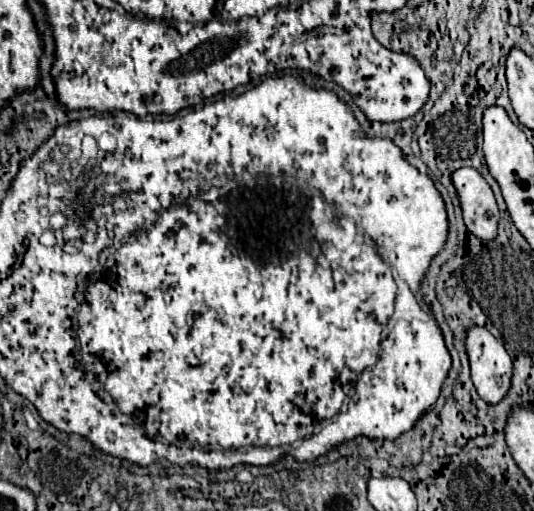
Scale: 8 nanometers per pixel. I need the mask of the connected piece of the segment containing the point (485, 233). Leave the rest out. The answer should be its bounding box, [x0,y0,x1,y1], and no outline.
[450,167,500,239]

